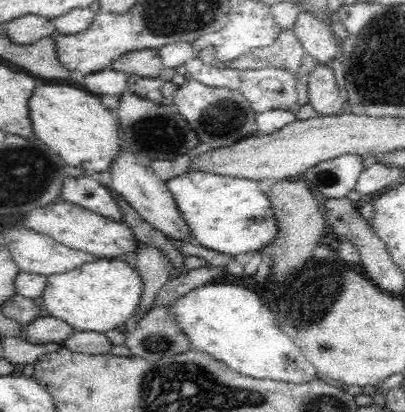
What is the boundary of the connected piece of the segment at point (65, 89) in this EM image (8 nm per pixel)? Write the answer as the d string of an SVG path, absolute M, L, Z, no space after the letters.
M63 84L37 86L29 96L27 109L35 138L63 159L67 165L81 167L86 171L105 172L111 159L121 150L122 142L119 141L118 124L114 113L103 108L99 97L87 91Z

